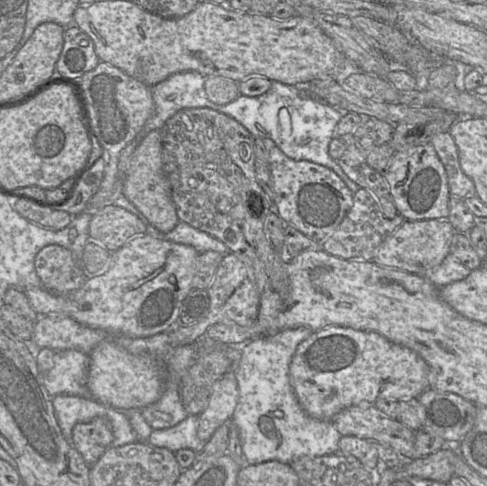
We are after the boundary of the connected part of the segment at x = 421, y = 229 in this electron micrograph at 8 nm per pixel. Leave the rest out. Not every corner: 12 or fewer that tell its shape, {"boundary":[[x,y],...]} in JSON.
{"boundary":[[448,220],[405,221],[373,262],[424,275],[450,253]]}

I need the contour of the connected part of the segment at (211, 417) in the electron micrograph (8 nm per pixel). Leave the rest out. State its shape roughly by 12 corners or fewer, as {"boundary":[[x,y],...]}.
{"boundary":[[233,370],[215,381],[199,415],[197,435],[207,442],[231,420],[238,397]]}

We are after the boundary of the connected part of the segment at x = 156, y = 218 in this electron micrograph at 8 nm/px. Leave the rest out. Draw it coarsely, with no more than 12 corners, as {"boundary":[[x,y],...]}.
{"boundary":[[160,130],[132,153],[124,196],[159,231],[179,222]]}

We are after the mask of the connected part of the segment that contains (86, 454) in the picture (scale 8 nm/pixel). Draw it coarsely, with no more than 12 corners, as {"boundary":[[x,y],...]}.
{"boundary":[[101,417],[78,423],[72,445],[88,466],[112,446],[109,423]]}

